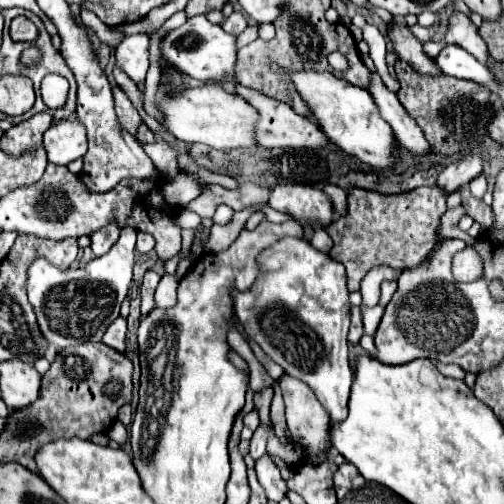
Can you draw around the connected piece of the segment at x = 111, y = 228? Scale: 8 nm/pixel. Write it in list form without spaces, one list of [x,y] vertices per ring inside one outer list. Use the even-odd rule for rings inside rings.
[[[109,223],[107,227],[101,227],[91,235],[91,249],[95,255],[105,255],[117,239],[119,239],[119,227],[115,223]]]

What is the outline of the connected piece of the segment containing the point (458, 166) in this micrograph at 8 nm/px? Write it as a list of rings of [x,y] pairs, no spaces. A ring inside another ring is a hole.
[[[471,153],[471,155],[461,157],[459,161],[449,163],[449,165],[441,171],[437,185],[439,185],[441,189],[445,187],[447,193],[453,193],[455,189],[459,189],[461,185],[469,183],[473,177],[477,177],[477,175],[481,173],[481,169],[483,169],[483,161],[485,161],[483,155],[475,155],[475,153]]]

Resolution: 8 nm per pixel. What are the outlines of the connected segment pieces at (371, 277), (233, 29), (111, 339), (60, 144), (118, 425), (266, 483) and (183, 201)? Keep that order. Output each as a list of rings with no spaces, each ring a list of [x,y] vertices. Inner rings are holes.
[[[383,265],[383,267],[375,267],[371,269],[365,279],[361,281],[361,295],[363,295],[363,303],[365,305],[377,305],[379,303],[379,295],[381,295],[381,283],[383,281],[395,281],[397,279],[397,271]]]
[[[233,11],[231,17],[229,17],[229,19],[225,21],[225,25],[223,25],[223,29],[225,29],[227,33],[231,33],[231,35],[239,35],[245,27],[247,27],[247,19],[245,19],[239,11]]]
[[[117,317],[115,323],[111,323],[103,335],[103,343],[117,349],[117,351],[125,351],[125,333],[127,333],[127,321],[123,317]]]
[[[75,117],[55,121],[55,125],[51,125],[43,135],[43,147],[49,163],[69,165],[87,151],[85,127]]]
[[[115,421],[115,423],[113,423],[113,427],[107,431],[107,435],[109,435],[109,439],[117,441],[119,445],[123,445],[123,443],[127,441],[127,437],[129,437],[127,427],[125,427],[121,421]]]
[[[267,455],[255,463],[255,471],[257,471],[257,479],[259,479],[261,487],[265,489],[265,495],[269,501],[279,503],[281,499],[287,497],[289,487],[285,483],[285,479],[281,477],[279,469],[273,465],[273,461]]]
[[[177,175],[175,179],[165,181],[161,191],[163,191],[163,197],[169,205],[179,205],[179,207],[187,205],[189,201],[193,201],[201,193],[199,185],[193,179],[183,177],[183,175]]]

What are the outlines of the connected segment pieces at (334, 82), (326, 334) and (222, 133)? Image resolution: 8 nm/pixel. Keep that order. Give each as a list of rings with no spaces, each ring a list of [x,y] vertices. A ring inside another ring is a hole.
[[[273,63],[273,73],[287,77],[297,89],[297,93],[303,97],[307,107],[311,109],[311,115],[315,117],[321,131],[325,131],[327,139],[335,143],[345,153],[359,157],[363,163],[371,167],[391,167],[393,165],[393,131],[389,123],[385,123],[379,117],[377,105],[373,97],[367,93],[367,89],[355,87],[347,83],[345,79],[335,77],[329,71],[285,71],[283,67],[277,67]]]
[[[283,237],[263,249],[257,257],[257,267],[259,275],[251,289],[243,293],[231,289],[235,317],[243,333],[261,345],[285,373],[305,381],[325,405],[331,421],[343,421],[353,381],[347,355],[351,307],[345,267],[297,237]]]
[[[197,87],[183,89],[177,95],[157,95],[155,105],[163,117],[161,123],[165,129],[185,143],[205,143],[221,151],[255,145],[253,125],[257,121],[257,111],[239,95],[231,95],[221,87]]]

